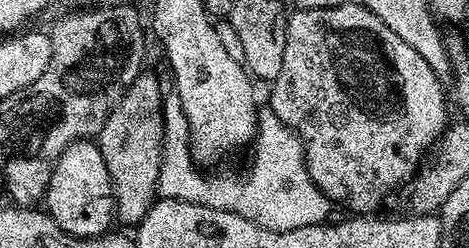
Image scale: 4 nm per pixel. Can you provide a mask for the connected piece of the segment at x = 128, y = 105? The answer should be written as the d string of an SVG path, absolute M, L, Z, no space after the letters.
M141 74L127 87L123 97L109 114L105 126L97 137L101 154L105 158L105 166L109 170L109 178L115 197L115 216L123 224L137 226L145 218L147 211L157 199L157 178L161 170L161 154L163 153L163 94L164 85L159 85L155 76Z

